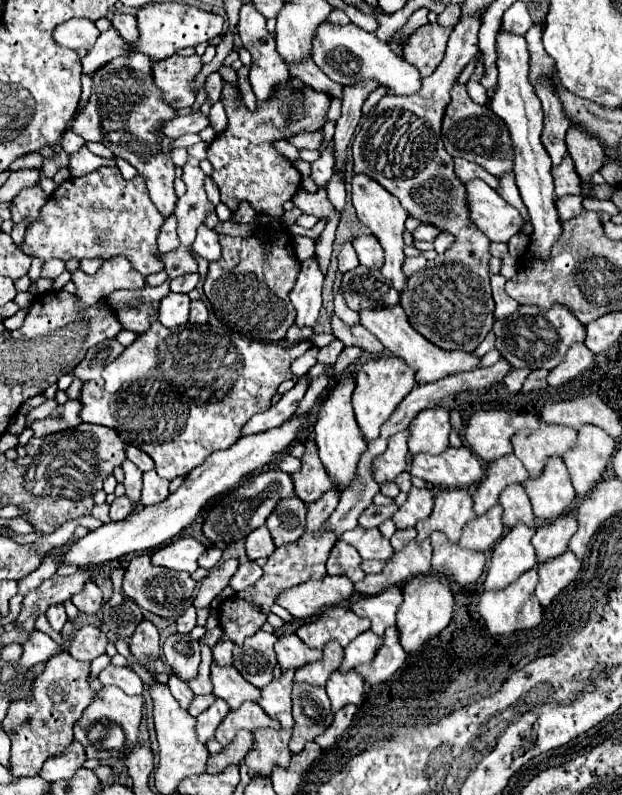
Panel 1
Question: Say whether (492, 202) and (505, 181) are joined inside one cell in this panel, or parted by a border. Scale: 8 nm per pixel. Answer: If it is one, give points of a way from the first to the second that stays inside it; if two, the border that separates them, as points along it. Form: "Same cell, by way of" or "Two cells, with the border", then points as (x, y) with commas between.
Two cells, with the border (497, 189), (498, 194), (521, 214), (524, 221), (521, 232)

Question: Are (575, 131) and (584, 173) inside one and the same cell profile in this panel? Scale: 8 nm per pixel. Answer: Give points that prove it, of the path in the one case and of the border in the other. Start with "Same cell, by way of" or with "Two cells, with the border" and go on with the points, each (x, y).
Same cell, by way of (578, 152)

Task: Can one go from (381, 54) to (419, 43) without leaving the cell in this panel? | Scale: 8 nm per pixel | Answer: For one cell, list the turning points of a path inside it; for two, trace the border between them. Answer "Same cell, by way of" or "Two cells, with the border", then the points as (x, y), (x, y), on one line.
Two cells, with the border (403, 56), (406, 62), (409, 62), (410, 64), (412, 64), (412, 66), (415, 66), (418, 69), (418, 72), (420, 73), (420, 78), (422, 80)

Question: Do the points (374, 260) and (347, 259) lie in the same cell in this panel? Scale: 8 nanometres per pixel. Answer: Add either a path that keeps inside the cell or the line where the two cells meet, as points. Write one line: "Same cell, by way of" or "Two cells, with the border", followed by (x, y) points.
Two cells, with the border (351, 242), (354, 245), (356, 254), (358, 255), (359, 265)

